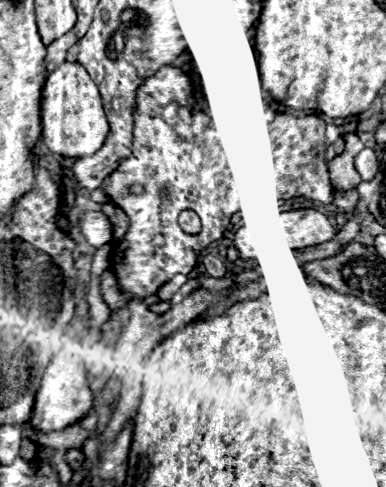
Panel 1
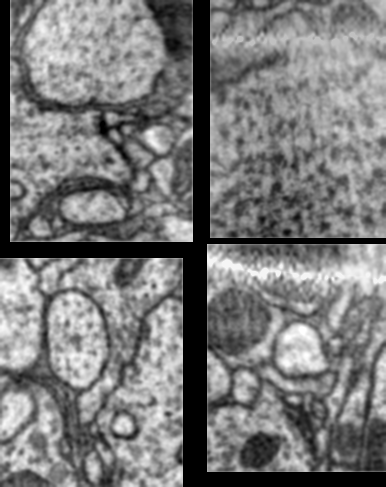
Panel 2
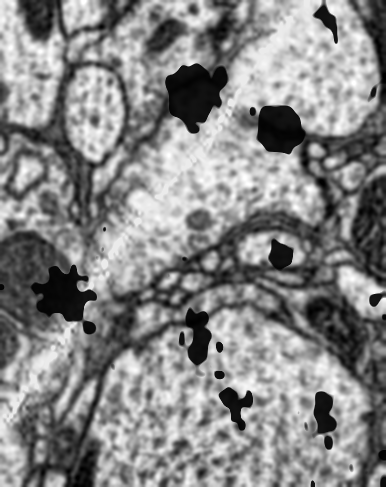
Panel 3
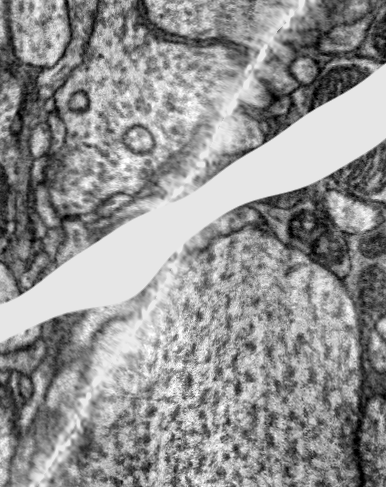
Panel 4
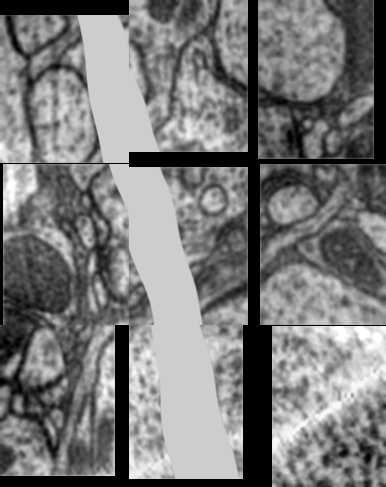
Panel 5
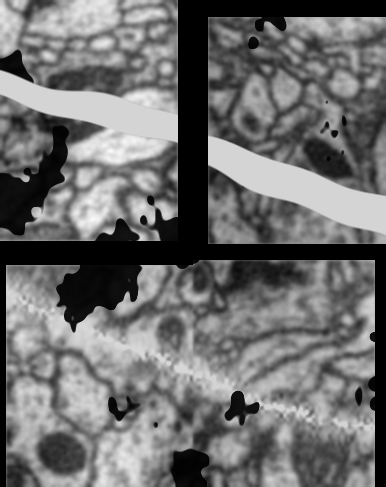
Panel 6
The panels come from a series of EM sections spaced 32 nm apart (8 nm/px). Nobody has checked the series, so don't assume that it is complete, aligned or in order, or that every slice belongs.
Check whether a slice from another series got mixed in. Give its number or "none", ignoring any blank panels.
6

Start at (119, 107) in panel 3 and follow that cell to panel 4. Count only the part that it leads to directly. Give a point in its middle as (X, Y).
(40, 16)

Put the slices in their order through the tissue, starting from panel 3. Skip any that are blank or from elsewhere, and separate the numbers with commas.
3, 2, 4, 1, 5

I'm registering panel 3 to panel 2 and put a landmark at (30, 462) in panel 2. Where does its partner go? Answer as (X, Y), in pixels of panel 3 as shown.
(38, 224)

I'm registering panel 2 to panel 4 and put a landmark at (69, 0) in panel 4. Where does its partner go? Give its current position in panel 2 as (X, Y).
(107, 319)

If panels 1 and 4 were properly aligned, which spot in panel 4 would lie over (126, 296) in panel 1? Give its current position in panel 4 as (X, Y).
(60, 214)

